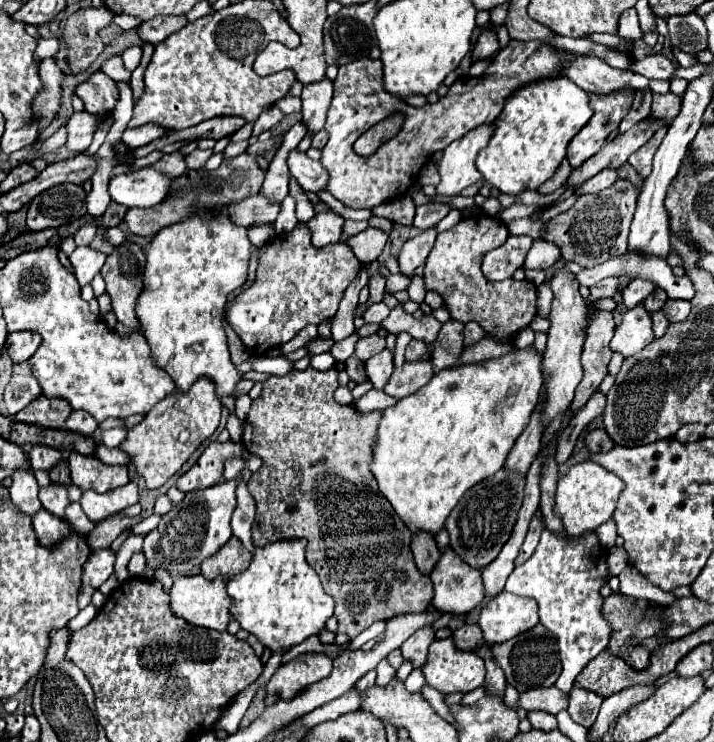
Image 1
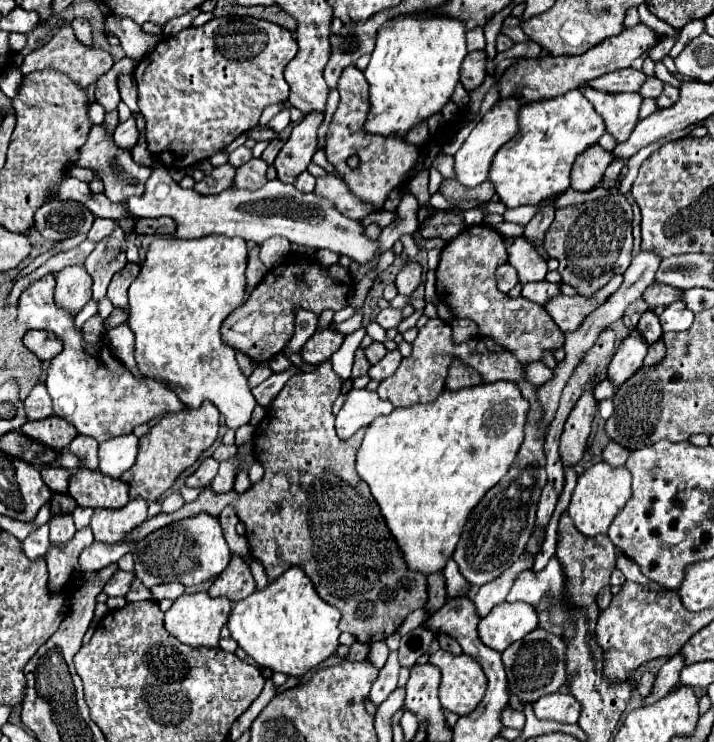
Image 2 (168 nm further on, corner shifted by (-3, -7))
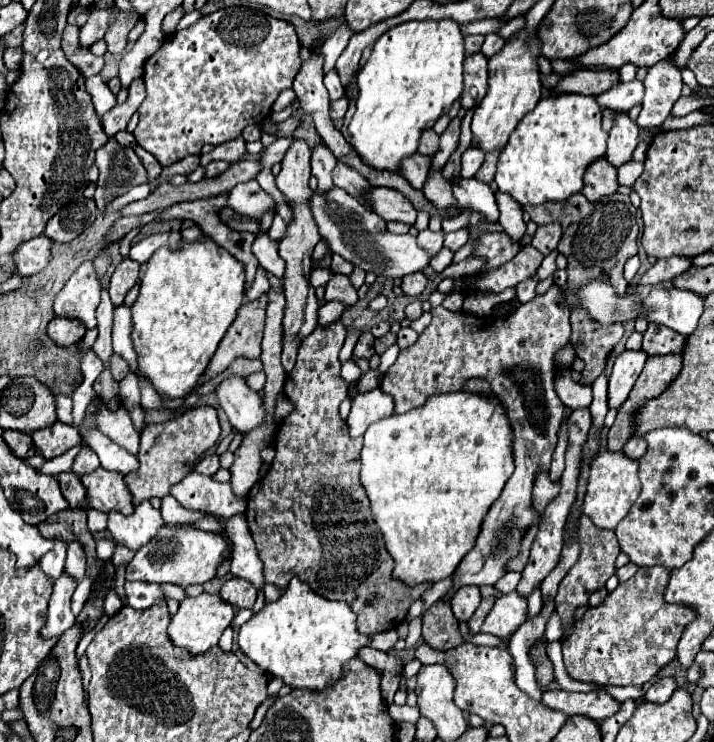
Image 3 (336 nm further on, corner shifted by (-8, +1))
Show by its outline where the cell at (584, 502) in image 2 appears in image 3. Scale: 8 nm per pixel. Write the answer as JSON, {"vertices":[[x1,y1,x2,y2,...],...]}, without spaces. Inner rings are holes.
{"vertices":[[599,452,591,462,591,476,583,502,583,514,587,514,597,528,615,530,615,526,621,518,627,516,631,504,637,500,639,494,641,486,637,478,637,460,627,458,623,452]]}

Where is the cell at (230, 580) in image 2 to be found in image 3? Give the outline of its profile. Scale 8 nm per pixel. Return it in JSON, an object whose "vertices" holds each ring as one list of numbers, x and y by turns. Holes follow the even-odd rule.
{"vertices":[[233,576,223,582,219,596,237,608,253,608,257,598,257,588,249,580]]}

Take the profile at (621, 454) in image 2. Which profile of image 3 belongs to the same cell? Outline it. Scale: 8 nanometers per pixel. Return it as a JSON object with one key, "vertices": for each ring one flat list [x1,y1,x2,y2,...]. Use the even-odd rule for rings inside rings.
{"vertices":[[629,438,627,444,623,446,623,454,627,458,633,458,633,460,639,460,647,450,647,444,643,438]]}

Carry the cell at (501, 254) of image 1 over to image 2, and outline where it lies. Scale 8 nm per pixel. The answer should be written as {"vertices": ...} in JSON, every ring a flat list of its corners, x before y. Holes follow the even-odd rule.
{"vertices":[[510,264,500,266,496,272,496,278,498,278,498,290,504,294,518,284,518,272]]}

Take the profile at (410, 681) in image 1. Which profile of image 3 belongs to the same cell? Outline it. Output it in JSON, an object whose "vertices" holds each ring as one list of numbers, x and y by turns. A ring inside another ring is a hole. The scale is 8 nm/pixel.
{"vertices":[[391,704,389,706,389,714,395,722,411,722,411,724,417,724,417,718,421,716,417,708,411,708,411,706,395,706]]}

